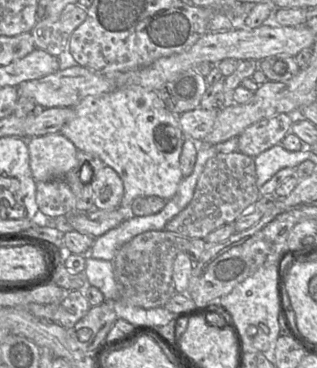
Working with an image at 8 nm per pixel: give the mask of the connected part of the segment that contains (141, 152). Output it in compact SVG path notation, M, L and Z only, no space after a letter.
M130 85L100 95L88 96L74 106L75 117L61 131L79 151L97 155L113 168L124 185L120 207L129 211L137 197L171 199L183 180L180 155L185 137L179 116L171 112L155 90Z

